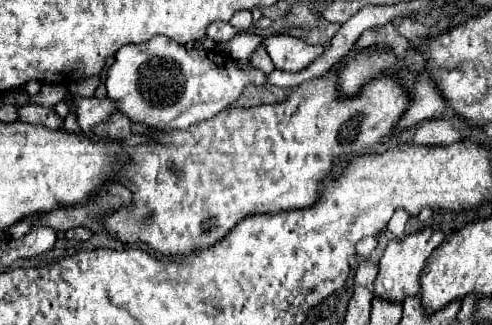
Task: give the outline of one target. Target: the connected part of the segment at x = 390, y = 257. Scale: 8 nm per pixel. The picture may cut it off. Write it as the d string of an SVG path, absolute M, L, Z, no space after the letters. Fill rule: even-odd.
M426 226L406 238L390 240L384 256L380 258L380 270L374 284L376 296L382 296L384 300L392 300L392 302L404 302L406 296L416 296L420 292L420 272L424 268L424 262L432 254L432 250L438 248L444 236L446 234L440 226Z

